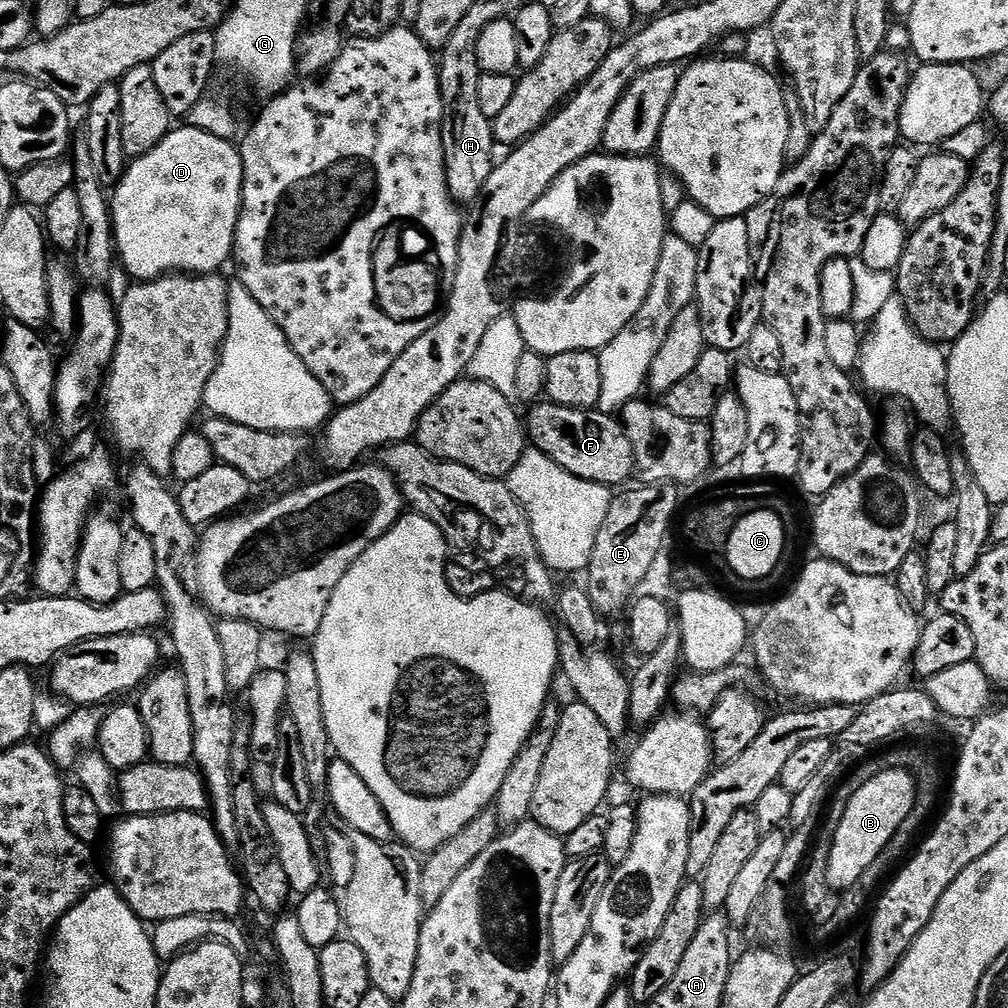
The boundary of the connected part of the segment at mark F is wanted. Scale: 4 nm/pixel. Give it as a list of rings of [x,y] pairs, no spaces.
[[[537,402],[531,405],[529,412],[532,413],[526,416],[526,436],[531,447],[558,462],[562,470],[590,482],[605,484],[613,490],[627,485],[628,479],[633,479],[636,463],[623,423],[616,421],[615,424],[612,416],[598,410],[571,408],[551,402]]]

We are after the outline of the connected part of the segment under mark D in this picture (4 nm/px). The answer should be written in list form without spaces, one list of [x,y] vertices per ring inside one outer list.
[[[191,126],[173,127],[171,132],[150,150],[150,154],[137,156],[125,167],[124,176],[114,185],[114,191],[110,196],[112,206],[112,235],[116,238],[116,255],[119,263],[133,281],[156,280],[159,276],[167,276],[172,273],[180,274],[216,274],[221,271],[224,263],[231,261],[234,256],[236,243],[236,227],[240,217],[240,207],[244,197],[244,171],[242,170],[242,158],[239,147],[232,140],[223,140],[214,134],[206,134],[206,130],[198,130]]]

